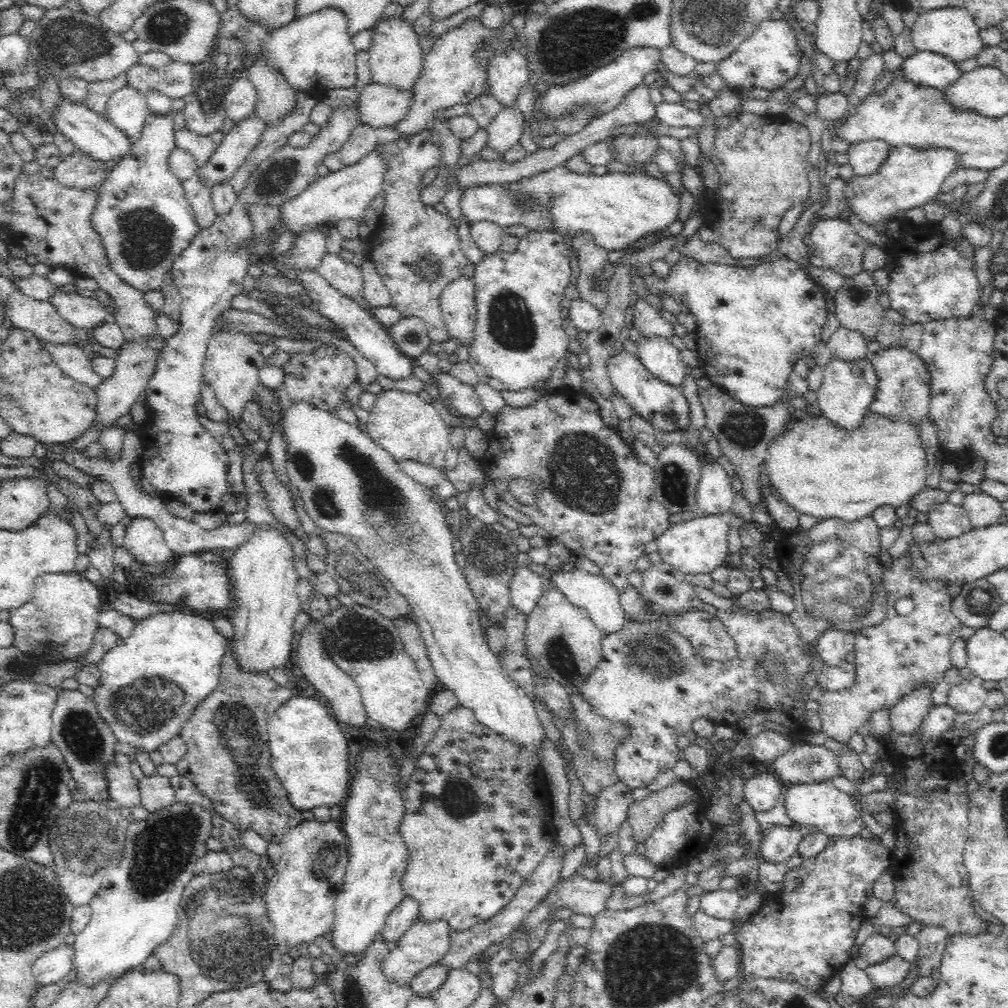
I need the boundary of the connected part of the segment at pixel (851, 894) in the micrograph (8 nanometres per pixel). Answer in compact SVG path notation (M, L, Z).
M854 836L850 840L845 838L831 837L828 846L818 856L814 858L803 858L802 863L798 868L790 869L784 876L781 891L773 894L772 899L764 899L762 905L756 910L745 923L738 923L734 927L738 931L738 939L736 940L736 946L741 950L741 962L744 967L745 980L754 978L776 978L778 980L787 980L787 982L800 982L809 992L817 993L818 988L825 986L825 983L839 974L840 968L850 960L850 950L855 944L855 938L857 936L860 925L867 919L864 914L864 904L873 896L873 884L875 880L878 880L886 868L890 868L891 851L884 844L883 841L874 839L864 839L859 836Z

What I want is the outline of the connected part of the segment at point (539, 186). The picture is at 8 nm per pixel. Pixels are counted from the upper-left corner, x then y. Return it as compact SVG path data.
M562 165L501 187L523 208L523 214L536 206L539 212L545 212L550 231L570 238L590 234L606 251L625 252L639 238L662 231L678 220L680 199L671 192L670 184L643 173L607 172L596 176L577 174Z

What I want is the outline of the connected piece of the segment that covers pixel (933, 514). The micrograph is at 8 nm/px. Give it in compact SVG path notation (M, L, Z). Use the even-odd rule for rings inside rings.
M948 501L930 510L926 523L942 541L960 538L973 530L963 506L956 506Z

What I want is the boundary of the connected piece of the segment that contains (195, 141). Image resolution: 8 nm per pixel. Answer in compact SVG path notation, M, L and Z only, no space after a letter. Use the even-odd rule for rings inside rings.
M186 128L176 130L175 146L182 147L194 157L196 164L202 168L206 162L210 162L210 156L218 150L220 142L222 142L224 132L214 132L209 136L195 136Z

